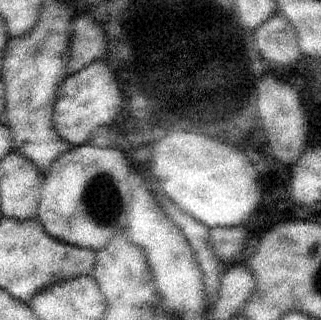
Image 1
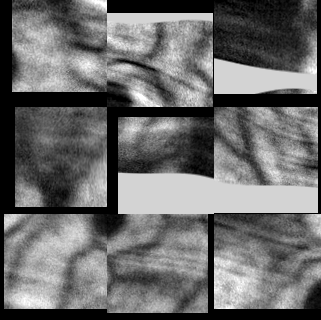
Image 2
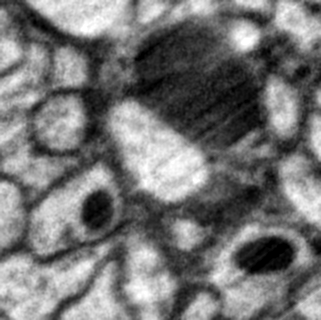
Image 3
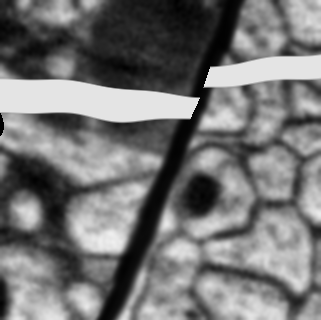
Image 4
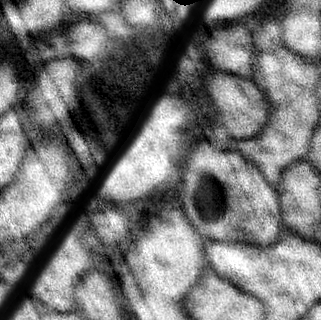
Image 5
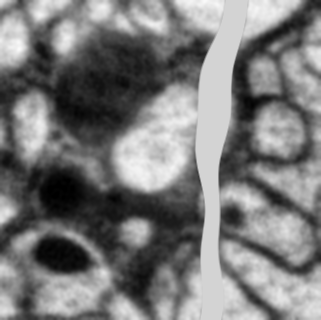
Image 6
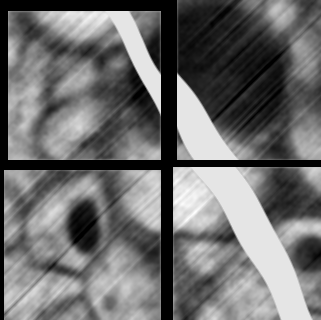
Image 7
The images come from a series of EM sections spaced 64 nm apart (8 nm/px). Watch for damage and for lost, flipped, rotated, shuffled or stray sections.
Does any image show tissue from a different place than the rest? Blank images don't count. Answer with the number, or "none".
none

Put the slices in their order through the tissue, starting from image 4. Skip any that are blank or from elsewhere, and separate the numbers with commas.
4, 2, 1, 7, 5, 3, 6

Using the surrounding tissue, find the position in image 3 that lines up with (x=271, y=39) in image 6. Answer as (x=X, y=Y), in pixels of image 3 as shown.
(x=56, y=38)

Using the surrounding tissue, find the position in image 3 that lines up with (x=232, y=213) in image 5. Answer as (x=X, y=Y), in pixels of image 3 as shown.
(x=76, y=223)

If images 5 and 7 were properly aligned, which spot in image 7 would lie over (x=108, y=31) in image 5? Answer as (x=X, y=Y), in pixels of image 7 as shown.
(x=260, y=8)

